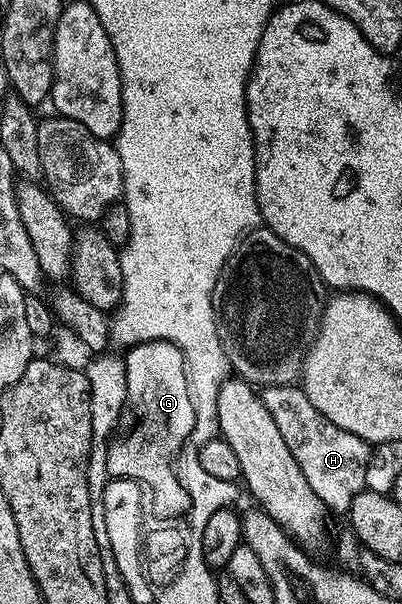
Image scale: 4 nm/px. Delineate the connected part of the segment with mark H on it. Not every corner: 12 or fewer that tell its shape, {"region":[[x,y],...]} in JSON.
{"region":[[304,388],[260,390],[322,504],[348,514],[370,446],[315,411]]}

